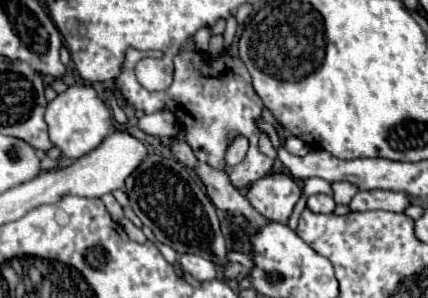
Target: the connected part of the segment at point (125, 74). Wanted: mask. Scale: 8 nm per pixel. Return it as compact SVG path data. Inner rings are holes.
M129 48L125 52L123 70L119 78L115 78L115 88L121 92L123 100L131 108L143 110L145 114L153 114L159 110L173 112L183 128L183 136L175 136L175 140L187 142L199 162L205 162L217 170L225 170L229 176L229 182L237 190L247 190L253 182L257 182L259 178L271 172L273 160L259 152L259 138L263 136L263 132L257 128L257 120L261 118L263 102L251 86L251 76L247 74L247 68L243 66L243 62L233 50L223 50L219 56L207 56L205 52L199 52L199 50L191 50L191 56L179 52L173 58L173 68L175 68L173 84L171 84L171 90L165 92L165 96L155 96L155 92L147 92L135 78L135 64L147 56L161 58L161 52L141 52L141 50ZM185 80L191 86L191 96L181 96L179 92L181 88L177 88L177 86L183 86ZM237 136L245 136L249 140L249 150L243 162L239 162L237 166L227 166L225 152Z

